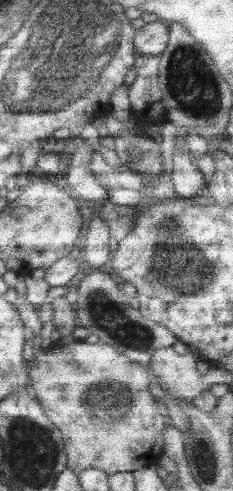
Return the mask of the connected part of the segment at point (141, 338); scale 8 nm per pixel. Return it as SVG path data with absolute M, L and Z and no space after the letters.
M86 269L86 273L82 273L82 277L76 281L76 289L78 289L78 301L74 305L76 305L76 315L78 315L78 327L88 329L92 335L98 335L98 339L102 343L112 345L116 351L120 351L134 363L140 363L144 369L150 371L152 381L158 381L158 385L162 387L160 379L150 369L152 355L158 349L176 345L180 339L166 327L162 327L150 319L144 319L140 315L140 309L126 305L124 295L122 295L122 283L106 271Z

